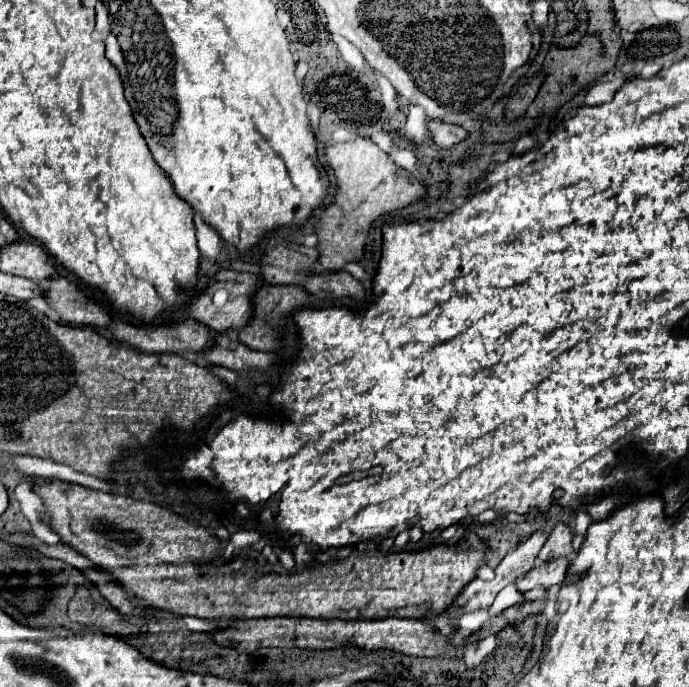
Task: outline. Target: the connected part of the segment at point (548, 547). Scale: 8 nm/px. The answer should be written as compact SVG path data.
M557 524L553 528L553 532L549 534L547 542L543 544L541 552L539 552L539 560L547 562L547 560L557 560L561 556L571 554L571 530L565 524Z

